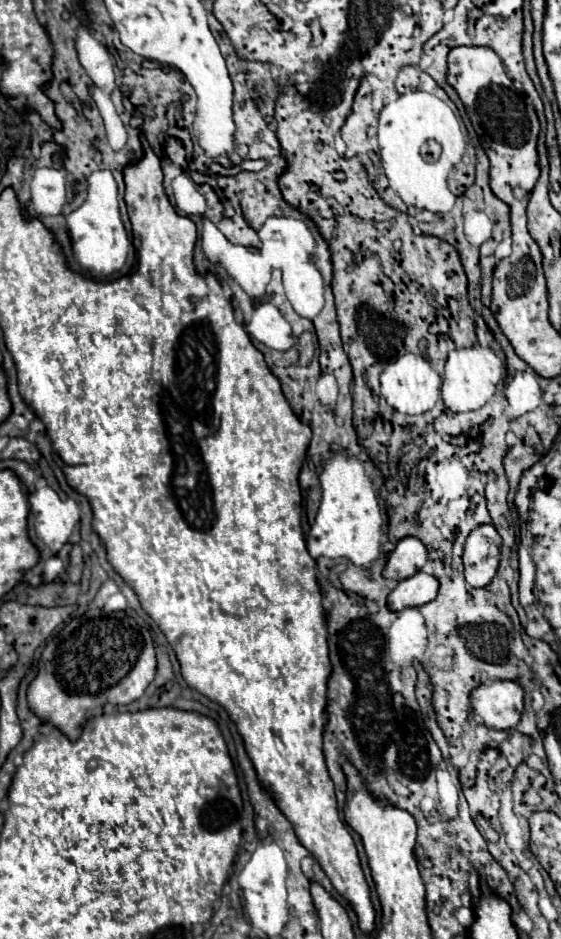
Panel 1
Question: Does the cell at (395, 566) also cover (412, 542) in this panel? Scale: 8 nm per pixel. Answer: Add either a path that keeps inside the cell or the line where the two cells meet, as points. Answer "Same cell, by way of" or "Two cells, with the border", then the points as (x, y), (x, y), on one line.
Same cell, by way of (405, 557)

